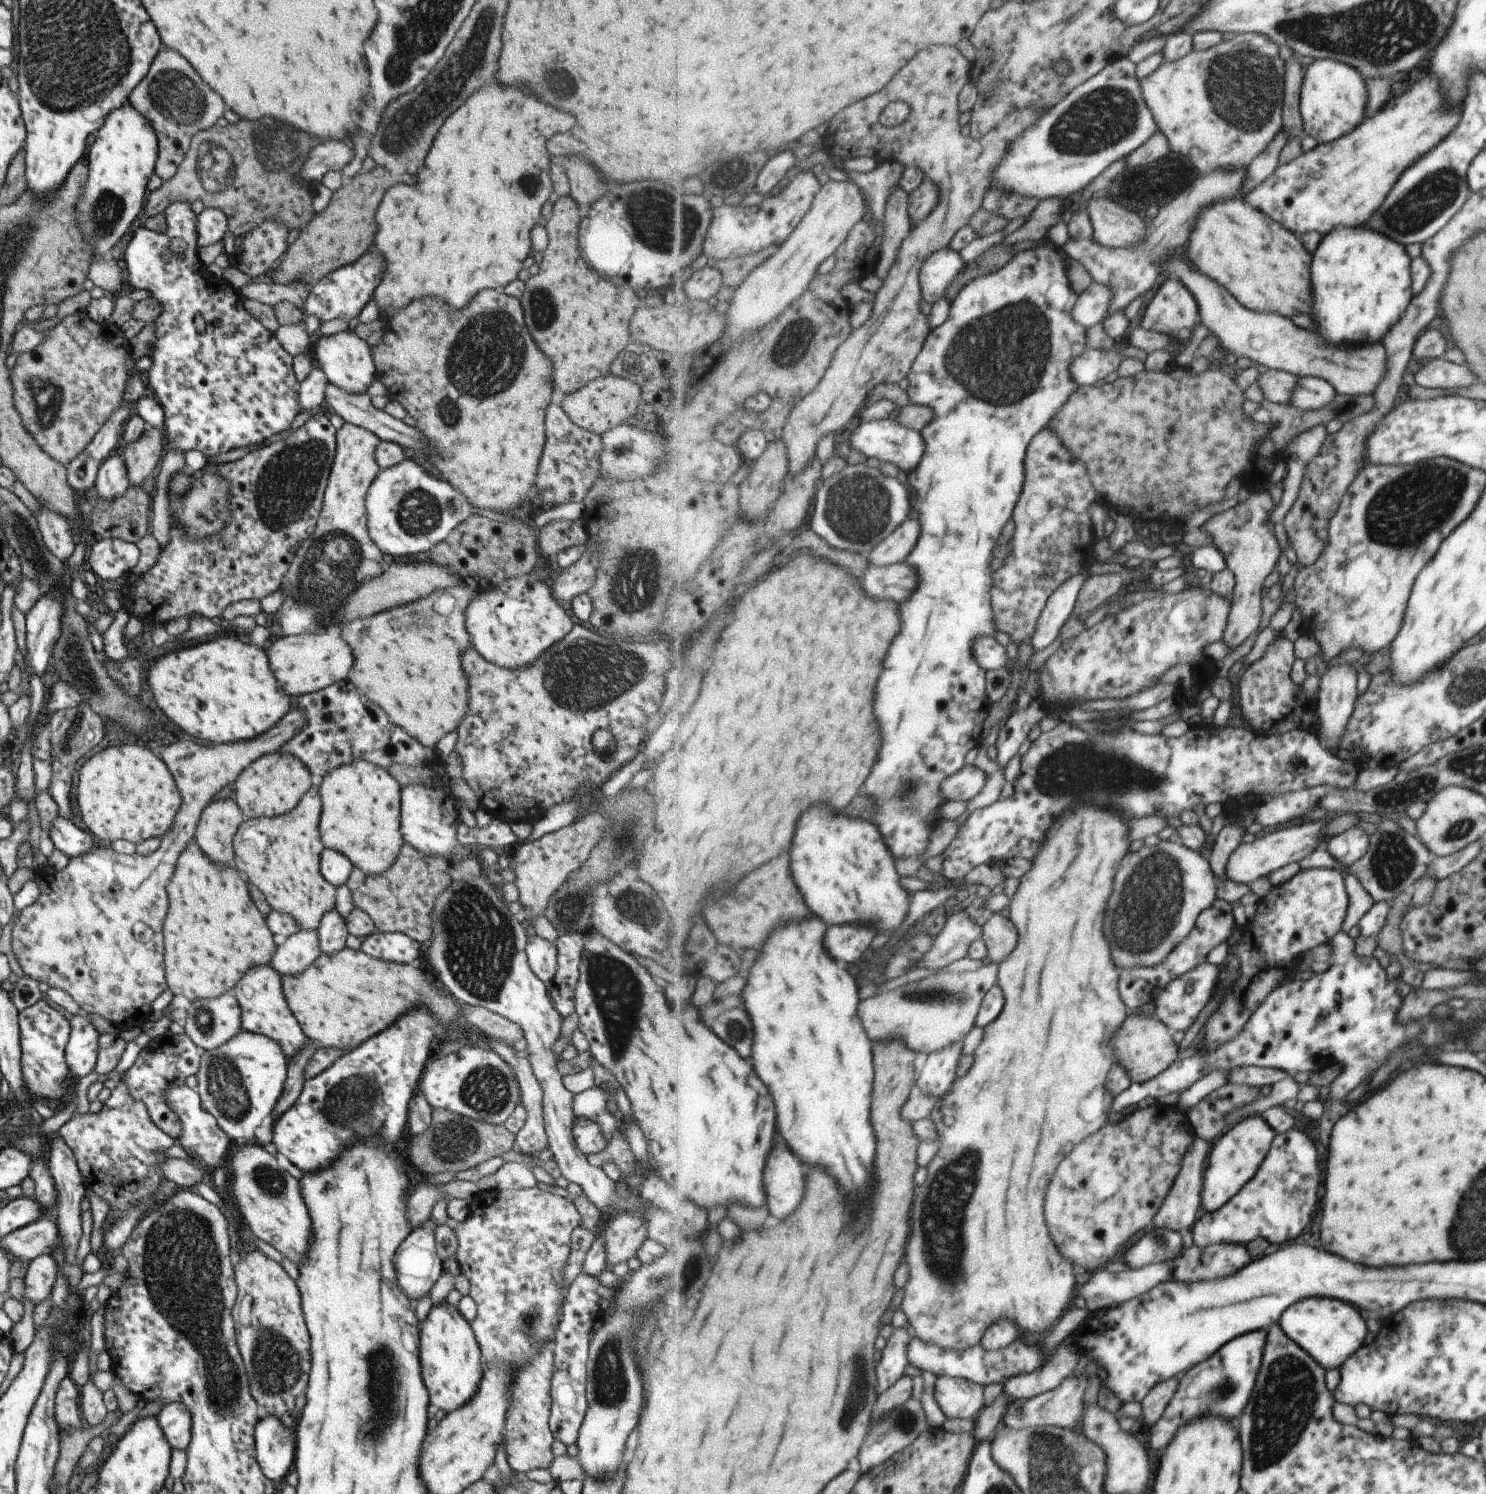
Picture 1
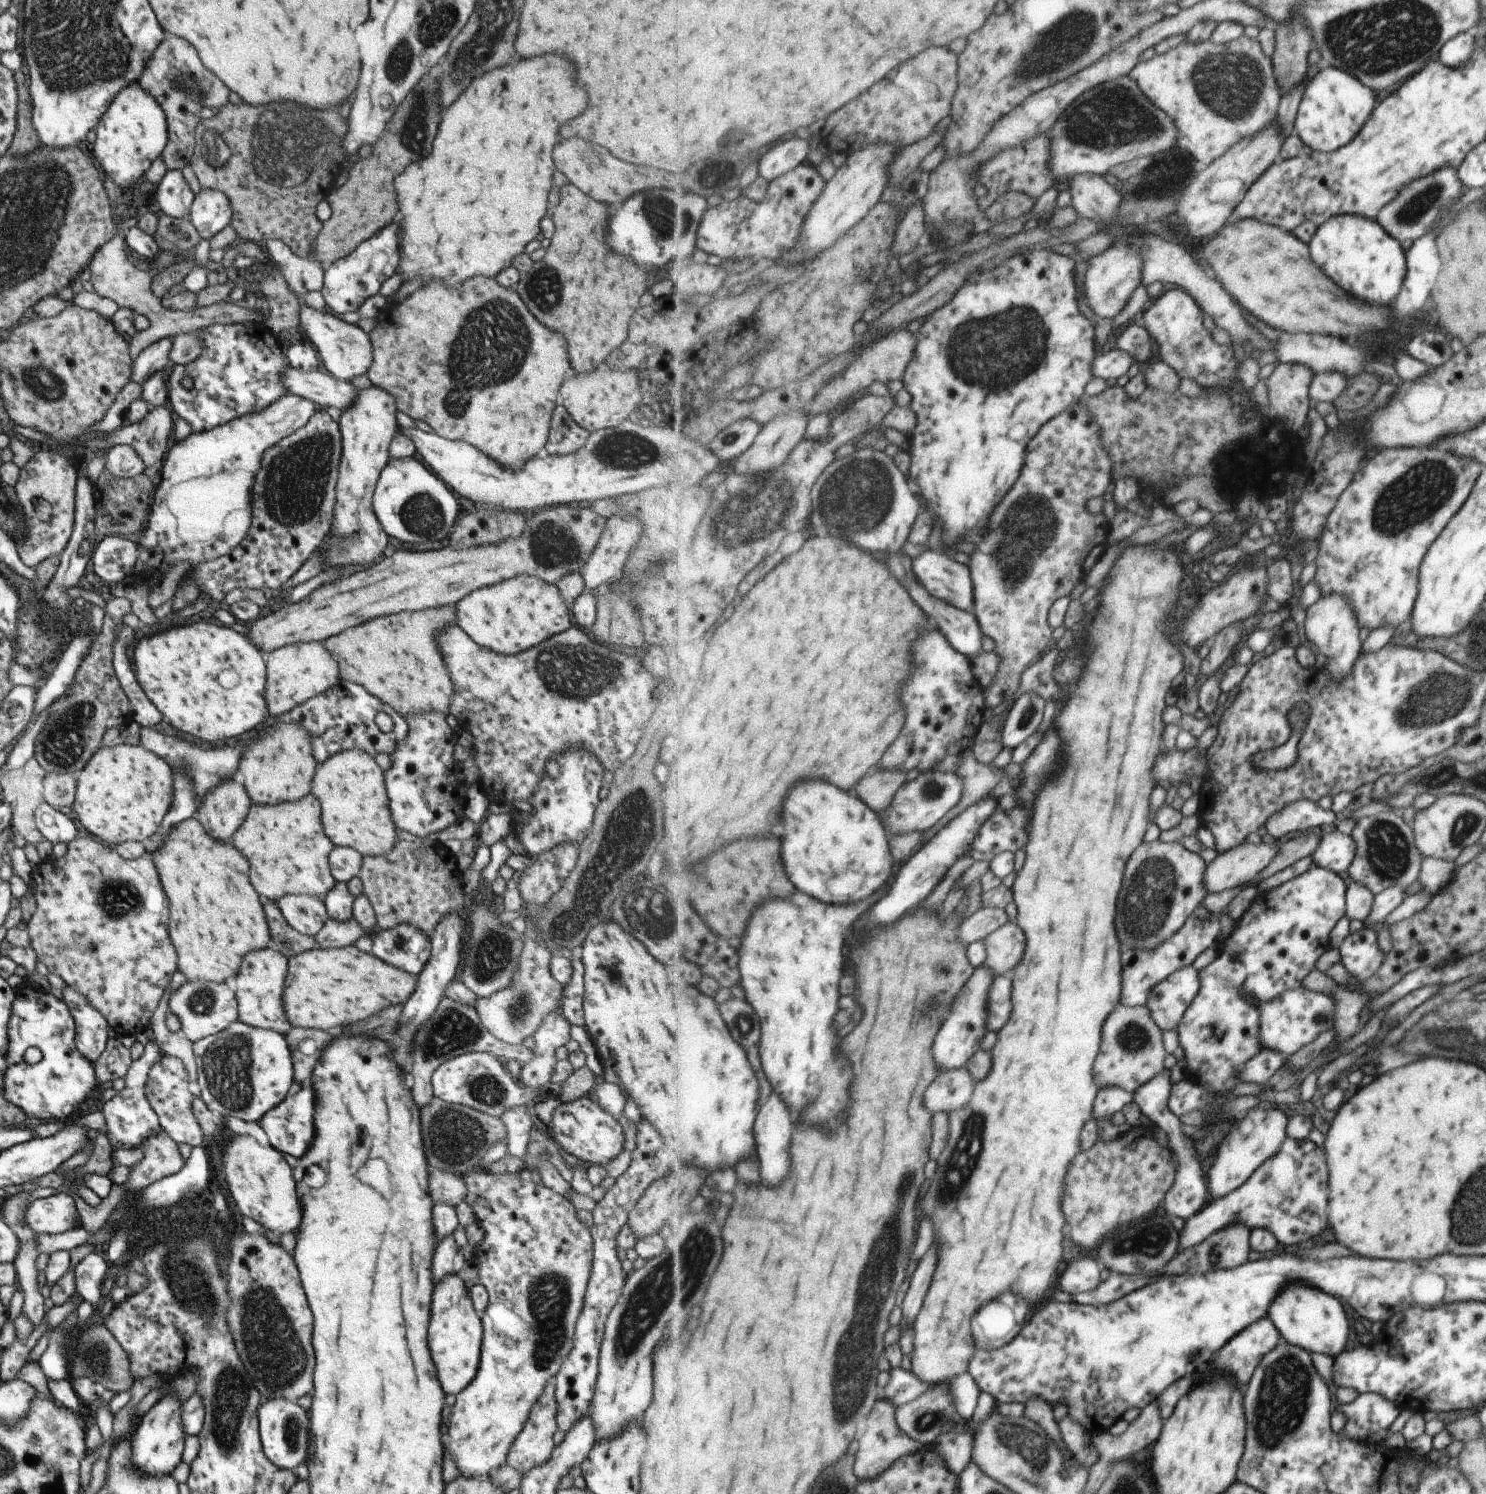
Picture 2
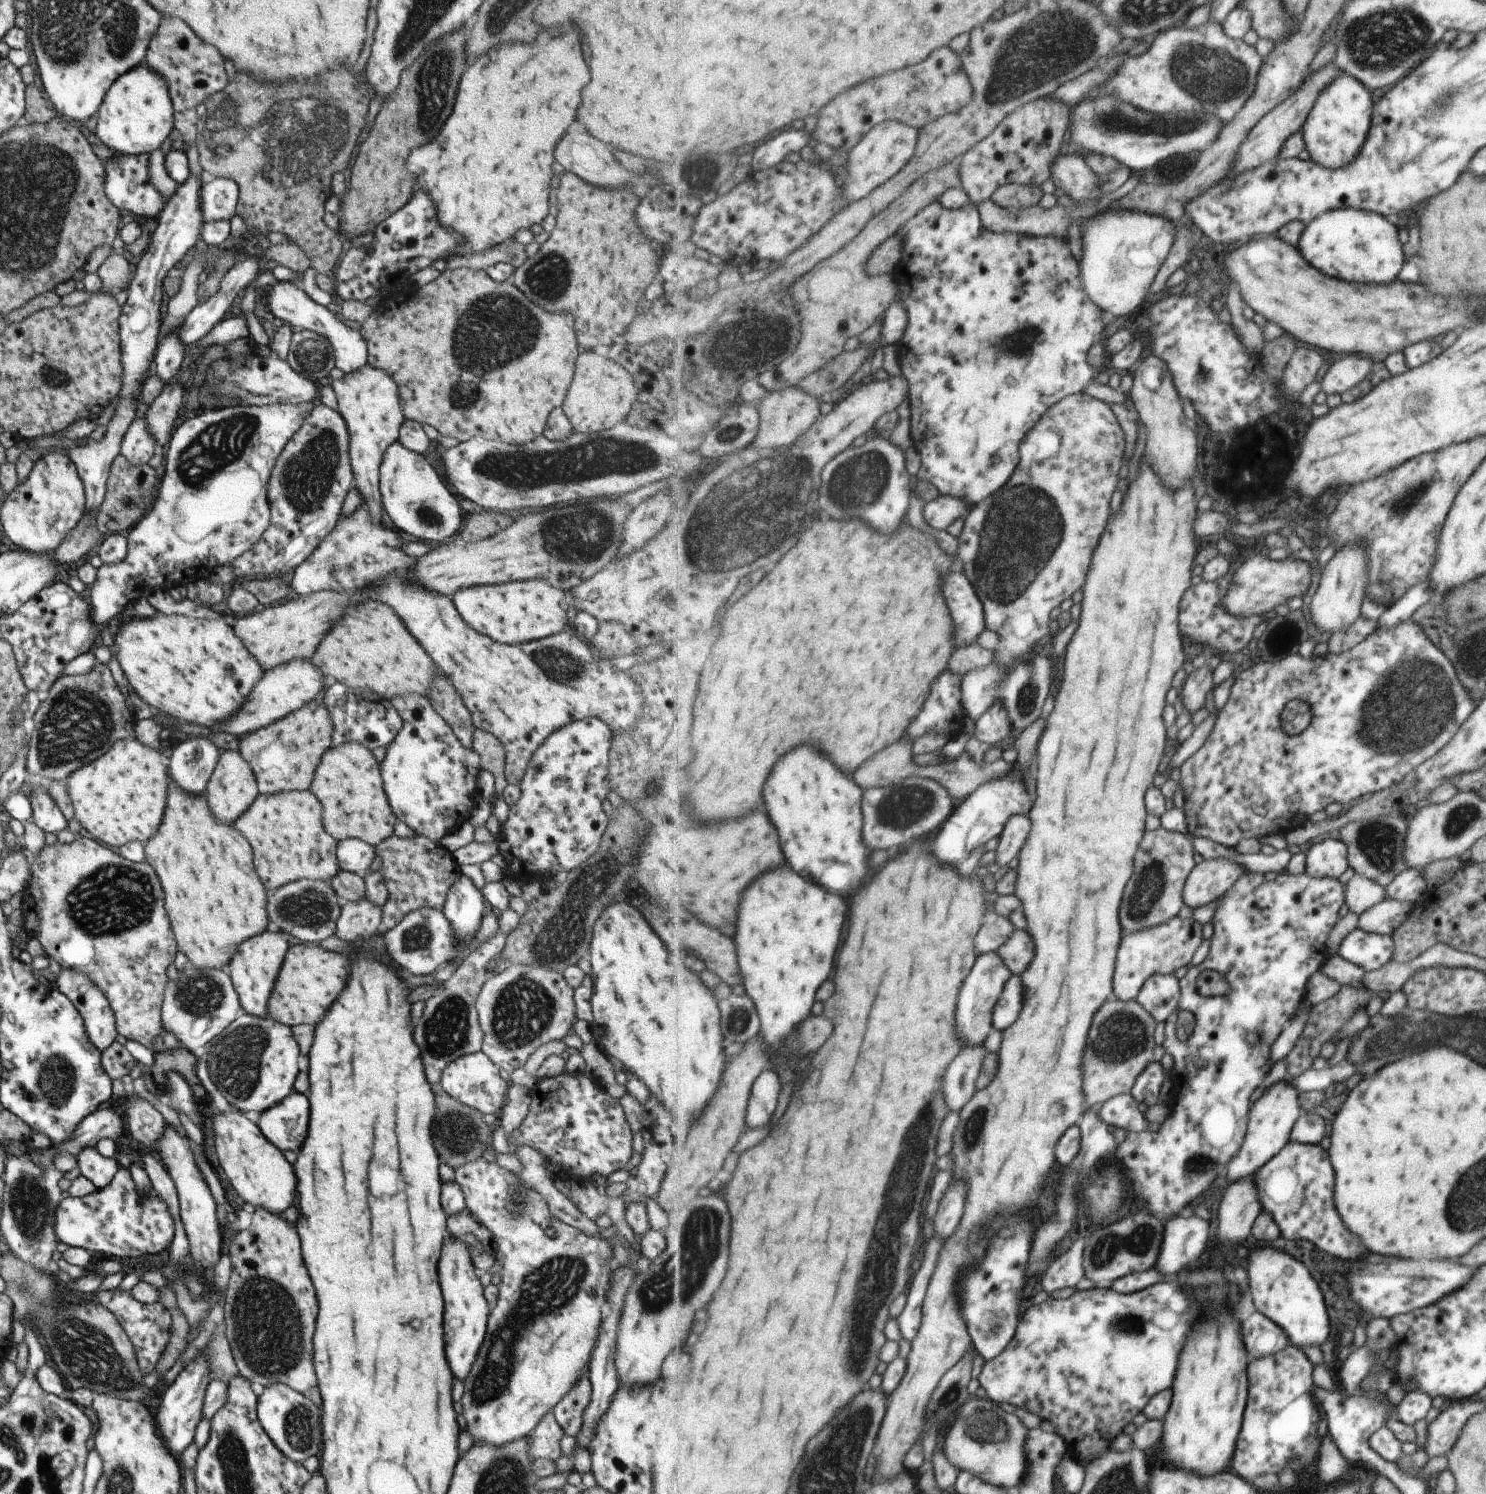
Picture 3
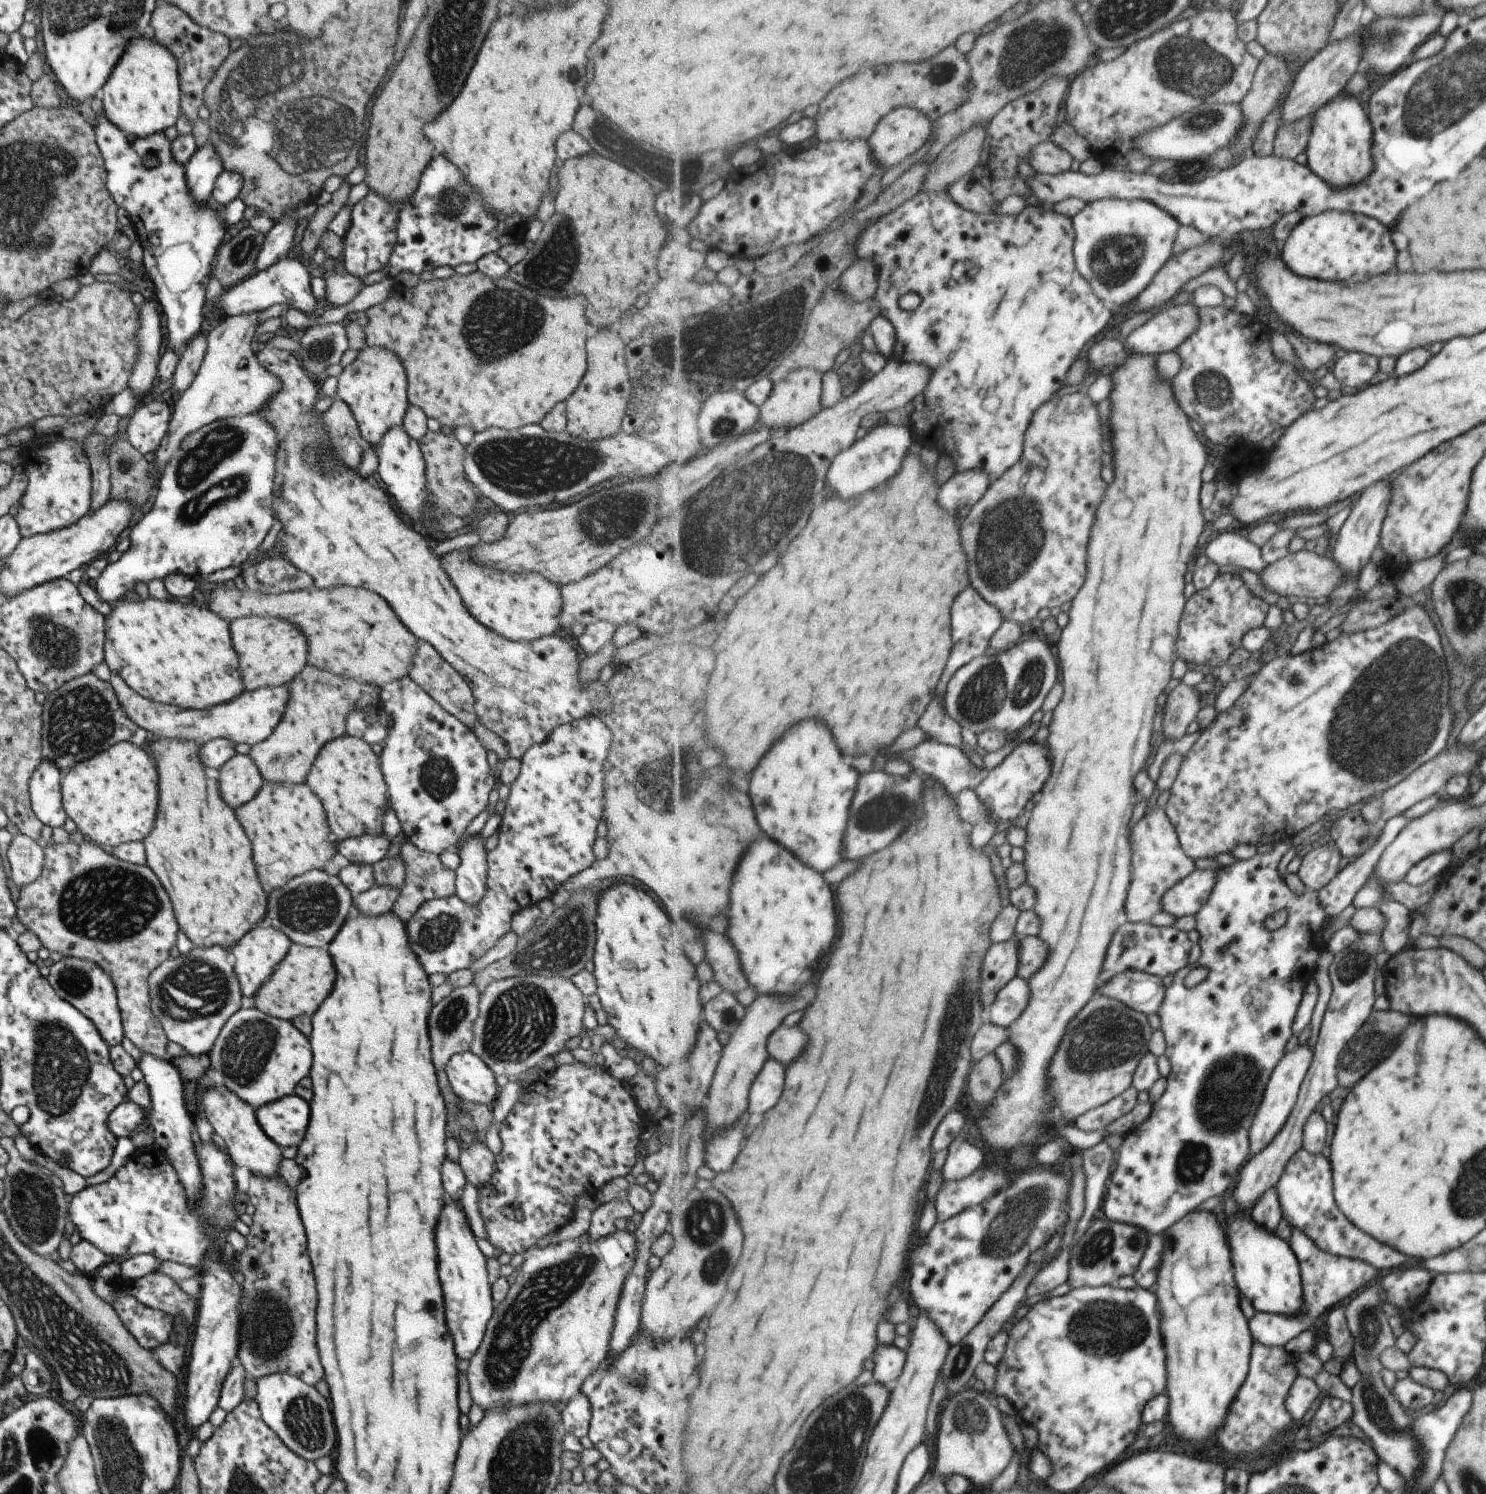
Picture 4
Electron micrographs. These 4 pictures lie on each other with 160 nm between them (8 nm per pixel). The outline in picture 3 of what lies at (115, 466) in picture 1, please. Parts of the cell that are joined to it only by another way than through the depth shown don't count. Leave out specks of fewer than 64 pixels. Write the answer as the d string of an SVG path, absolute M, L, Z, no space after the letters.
M140 413L131 421L119 444L121 458L125 457L130 465L144 465L153 453L159 452L156 440L150 435L146 420Z

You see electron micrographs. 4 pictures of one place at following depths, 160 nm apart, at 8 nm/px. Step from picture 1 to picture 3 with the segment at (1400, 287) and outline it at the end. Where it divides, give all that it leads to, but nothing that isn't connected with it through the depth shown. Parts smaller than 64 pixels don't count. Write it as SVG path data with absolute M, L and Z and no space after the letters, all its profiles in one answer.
M1339 208L1321 214L1307 225L1299 242L1301 254L1329 276L1345 278L1345 282L1391 282L1403 264L1401 244L1397 242L1394 224L1379 214L1351 208Z

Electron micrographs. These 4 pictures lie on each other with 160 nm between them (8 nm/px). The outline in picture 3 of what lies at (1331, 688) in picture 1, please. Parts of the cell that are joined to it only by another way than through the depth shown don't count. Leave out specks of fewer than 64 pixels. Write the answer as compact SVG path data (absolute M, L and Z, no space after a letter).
M1359 542L1341 546L1324 566L1319 586L1313 593L1309 604L1310 618L1317 630L1321 633L1328 632L1331 635L1347 630L1347 626L1351 626L1359 618L1365 586L1367 586L1365 548Z

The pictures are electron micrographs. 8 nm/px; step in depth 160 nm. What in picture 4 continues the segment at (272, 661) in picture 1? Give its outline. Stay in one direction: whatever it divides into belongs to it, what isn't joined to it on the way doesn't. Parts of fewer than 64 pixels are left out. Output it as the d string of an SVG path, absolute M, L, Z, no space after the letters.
M112 671L110 672L109 683L127 718L130 718L135 725L145 732L149 732L148 734L155 734L155 736L166 739L194 740L201 743L210 739L224 738L234 743L242 742L253 746L259 741L265 740L282 717L288 697L287 685L261 687L249 692L245 691L222 705L215 705L205 710L187 710L143 698L140 694L134 693L121 680L121 677Z

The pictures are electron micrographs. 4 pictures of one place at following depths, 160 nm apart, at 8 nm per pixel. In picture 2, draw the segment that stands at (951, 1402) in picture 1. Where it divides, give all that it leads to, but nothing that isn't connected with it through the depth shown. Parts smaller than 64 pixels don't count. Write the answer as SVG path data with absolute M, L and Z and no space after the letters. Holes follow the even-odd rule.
M895 1367L889 1372L890 1379L884 1388L883 1399L891 1401L891 1404L896 1406L896 1410L920 1397L933 1386L921 1380L913 1371L905 1370L905 1368ZM967 1372L956 1377L950 1377L945 1381L950 1384L955 1404L958 1406L960 1420L971 1422L978 1407L979 1396L982 1393L975 1377L970 1372Z

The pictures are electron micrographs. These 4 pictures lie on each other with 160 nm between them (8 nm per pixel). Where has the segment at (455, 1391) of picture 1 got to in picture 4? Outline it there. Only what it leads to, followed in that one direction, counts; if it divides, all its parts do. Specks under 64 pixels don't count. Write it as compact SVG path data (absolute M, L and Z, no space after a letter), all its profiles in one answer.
M445 1198L441 1208L441 1218L435 1226L435 1246L437 1246L437 1274L443 1292L445 1322L453 1338L457 1358L469 1360L481 1344L485 1327L492 1315L493 1305L490 1285L487 1281L485 1260L479 1251L474 1234L471 1232L465 1213L458 1202Z

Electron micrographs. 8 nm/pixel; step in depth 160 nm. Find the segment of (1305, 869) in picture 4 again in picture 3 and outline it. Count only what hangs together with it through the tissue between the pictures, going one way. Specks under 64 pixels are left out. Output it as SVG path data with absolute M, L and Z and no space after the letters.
M1326 839L1307 852L1306 872L1314 877L1336 879L1347 870L1347 847L1341 840Z

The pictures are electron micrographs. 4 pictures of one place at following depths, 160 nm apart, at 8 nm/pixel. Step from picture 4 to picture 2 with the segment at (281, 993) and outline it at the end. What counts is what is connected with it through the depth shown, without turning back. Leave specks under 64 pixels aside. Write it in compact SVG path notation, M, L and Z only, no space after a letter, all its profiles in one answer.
M353 945L330 949L309 949L286 959L286 975L281 1004L291 1027L314 1028L327 1032L335 1026L353 1024L379 1012L385 1006L405 1002L414 991L415 976L399 970Z

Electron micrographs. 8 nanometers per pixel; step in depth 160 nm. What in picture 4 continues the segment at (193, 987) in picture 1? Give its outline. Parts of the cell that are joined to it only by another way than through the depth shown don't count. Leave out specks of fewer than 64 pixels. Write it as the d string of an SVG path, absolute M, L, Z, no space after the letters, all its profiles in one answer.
M159 737L149 745L154 765L157 766L159 788L153 826L142 840L142 845L146 865L155 872L158 881L169 894L179 930L191 940L193 946L207 948L215 944L227 948L235 944L245 932L249 932L257 918L265 914L265 894L257 884L249 840L245 838L234 810L222 801L217 781L205 775L205 767L199 758L200 744L203 743Z

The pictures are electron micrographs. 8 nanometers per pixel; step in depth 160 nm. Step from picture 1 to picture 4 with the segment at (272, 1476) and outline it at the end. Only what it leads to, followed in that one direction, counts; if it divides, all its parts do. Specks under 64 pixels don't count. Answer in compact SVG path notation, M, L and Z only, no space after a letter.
M271 1373L254 1381L254 1401L259 1407L260 1419L291 1452L309 1462L331 1452L335 1446L335 1428L331 1422L329 1404L321 1394L317 1394L313 1386L287 1373Z

